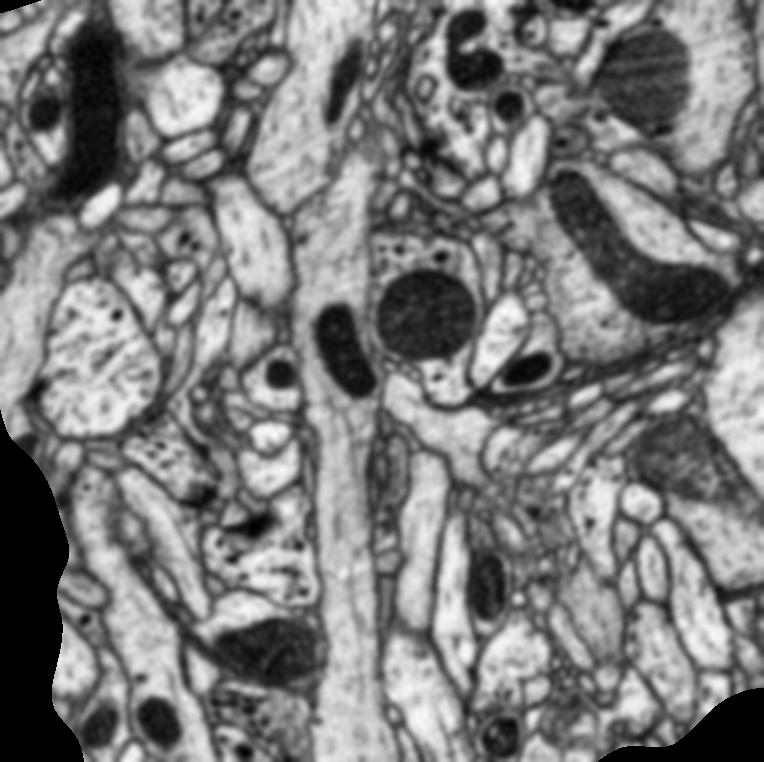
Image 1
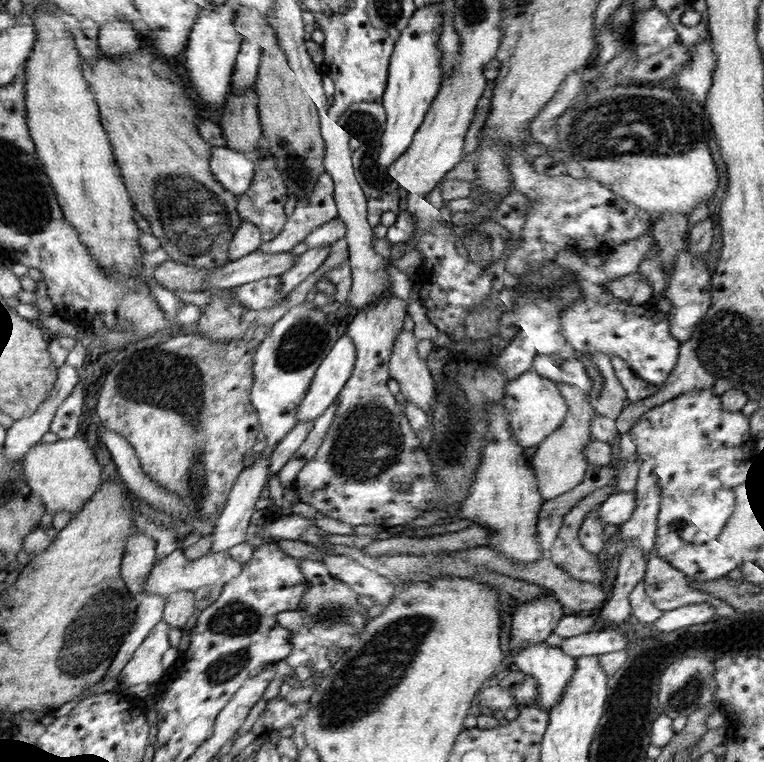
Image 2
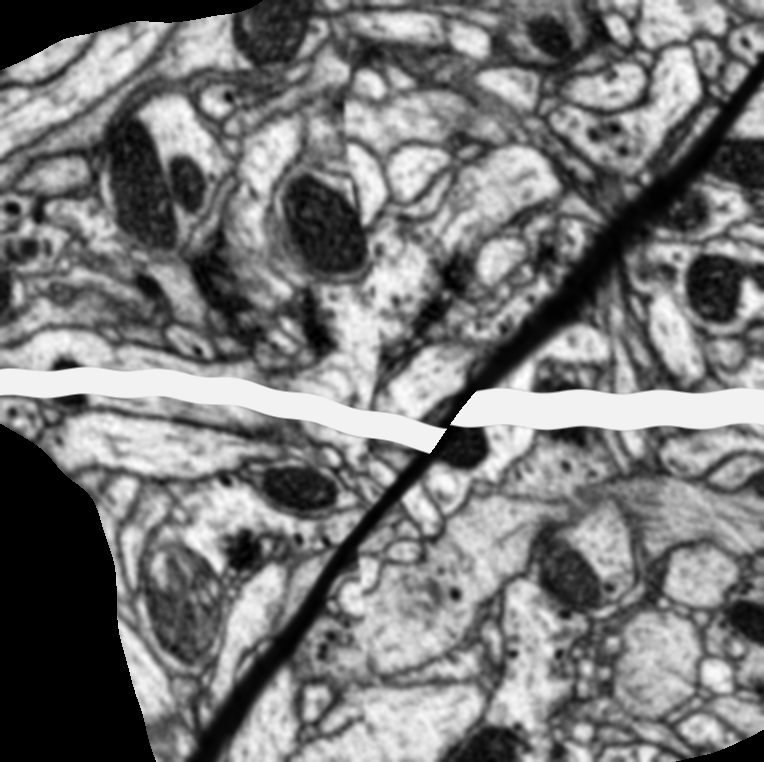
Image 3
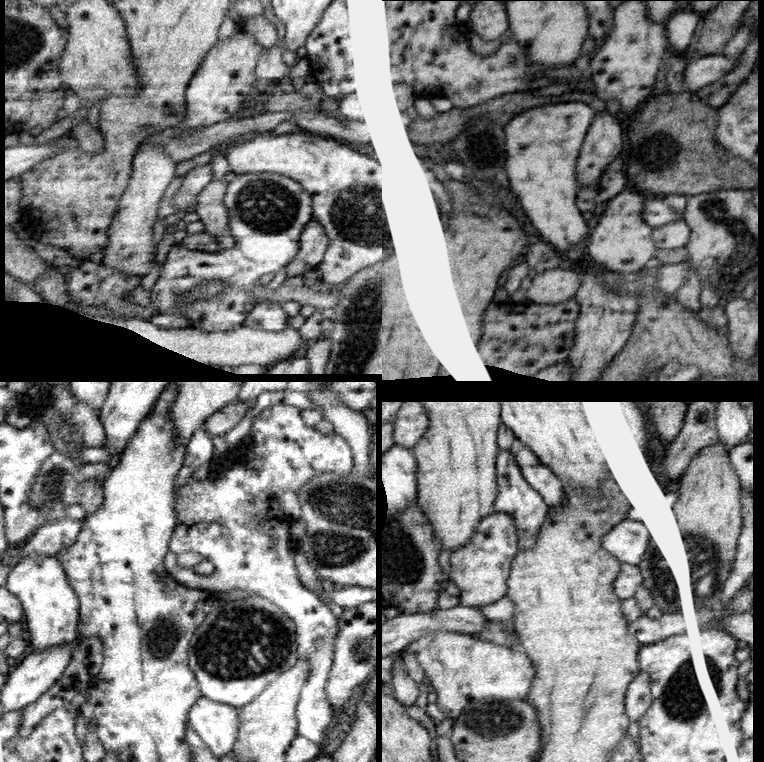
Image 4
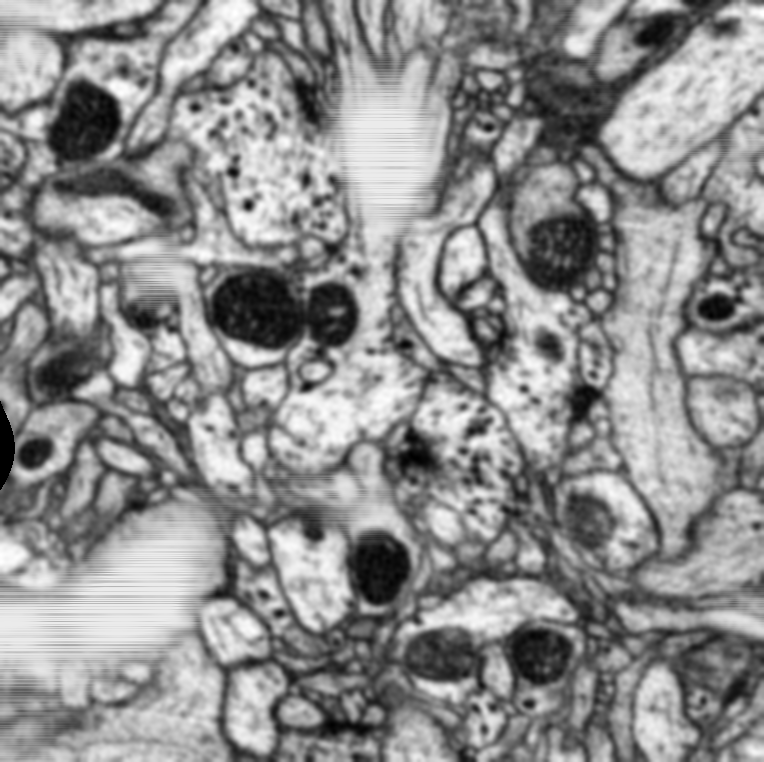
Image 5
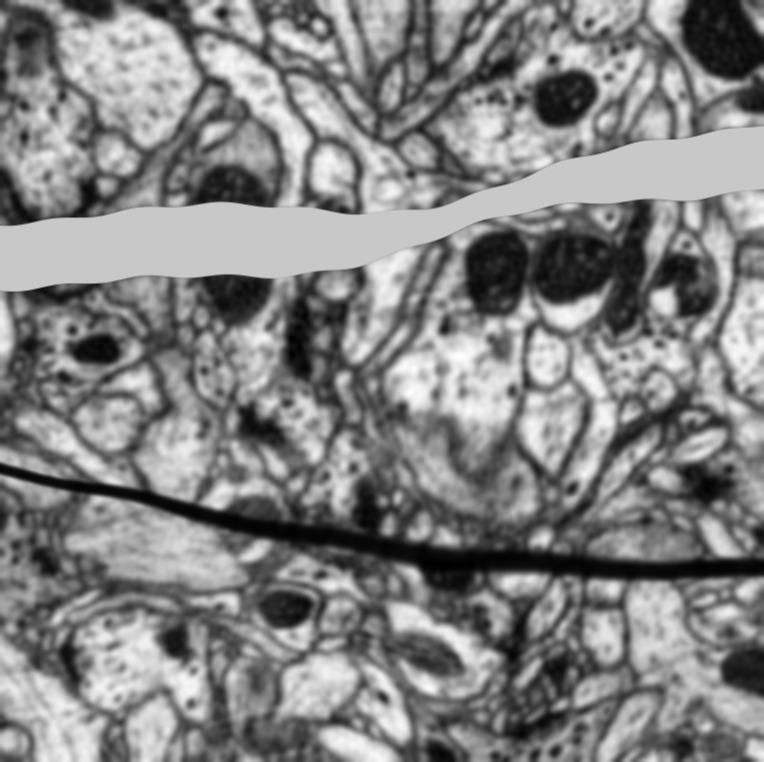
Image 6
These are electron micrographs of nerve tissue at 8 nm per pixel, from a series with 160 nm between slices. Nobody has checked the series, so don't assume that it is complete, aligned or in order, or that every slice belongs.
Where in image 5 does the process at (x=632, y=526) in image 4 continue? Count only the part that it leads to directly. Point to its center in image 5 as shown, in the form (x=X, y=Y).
(x=592, y=197)

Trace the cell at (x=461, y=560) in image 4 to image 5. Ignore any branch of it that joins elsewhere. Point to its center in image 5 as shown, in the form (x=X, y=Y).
(x=748, y=205)

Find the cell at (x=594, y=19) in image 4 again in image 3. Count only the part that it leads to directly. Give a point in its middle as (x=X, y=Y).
(x=423, y=207)

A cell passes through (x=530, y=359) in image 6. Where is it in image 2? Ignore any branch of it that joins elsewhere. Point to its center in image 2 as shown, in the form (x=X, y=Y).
(x=536, y=407)

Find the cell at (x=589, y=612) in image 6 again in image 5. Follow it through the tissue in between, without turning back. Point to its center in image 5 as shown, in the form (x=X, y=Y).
(x=249, y=724)

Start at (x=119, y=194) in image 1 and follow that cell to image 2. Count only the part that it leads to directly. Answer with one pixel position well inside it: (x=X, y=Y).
(x=697, y=614)

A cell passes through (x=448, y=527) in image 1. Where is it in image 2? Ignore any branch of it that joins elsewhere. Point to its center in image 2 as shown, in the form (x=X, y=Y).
(x=413, y=77)

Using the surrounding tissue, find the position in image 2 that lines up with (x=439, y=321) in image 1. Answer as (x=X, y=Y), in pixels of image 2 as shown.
(x=351, y=437)

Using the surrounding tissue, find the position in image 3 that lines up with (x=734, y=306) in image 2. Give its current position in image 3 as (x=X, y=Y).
(x=236, y=37)

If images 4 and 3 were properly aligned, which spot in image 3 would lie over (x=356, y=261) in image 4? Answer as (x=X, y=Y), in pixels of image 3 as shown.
(x=728, y=185)

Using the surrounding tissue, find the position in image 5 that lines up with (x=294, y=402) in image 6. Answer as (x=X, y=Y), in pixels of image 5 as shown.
(x=520, y=376)

